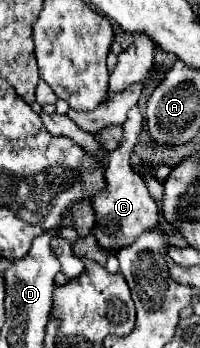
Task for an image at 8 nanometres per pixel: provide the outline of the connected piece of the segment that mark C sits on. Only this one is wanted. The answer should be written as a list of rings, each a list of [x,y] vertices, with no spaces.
[[[137,106],[131,108],[131,112],[128,112],[127,119],[122,124],[125,141],[121,144],[121,148],[109,152],[107,170],[105,170],[105,188],[97,192],[97,196],[93,198],[93,210],[95,210],[93,236],[97,238],[97,244],[107,250],[115,250],[115,248],[119,250],[123,246],[129,246],[141,236],[143,230],[157,226],[159,206],[149,196],[143,178],[137,172],[133,172],[129,164],[129,154],[132,153],[144,124],[145,117],[141,110]]]

